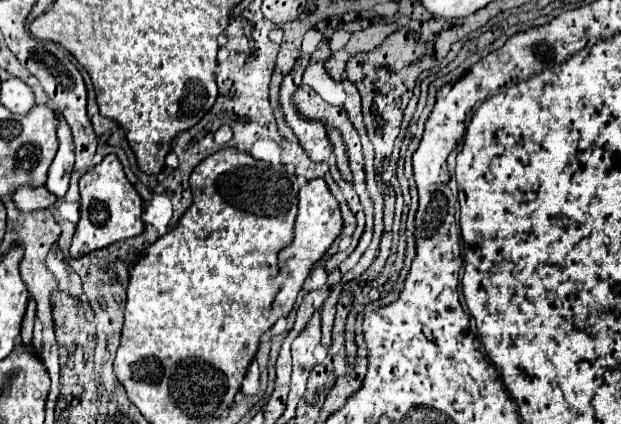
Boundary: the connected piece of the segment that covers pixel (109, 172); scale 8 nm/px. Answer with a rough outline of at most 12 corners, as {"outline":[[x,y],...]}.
{"outline":[[118,158],[80,178],[80,258],[144,232],[144,202]]}

